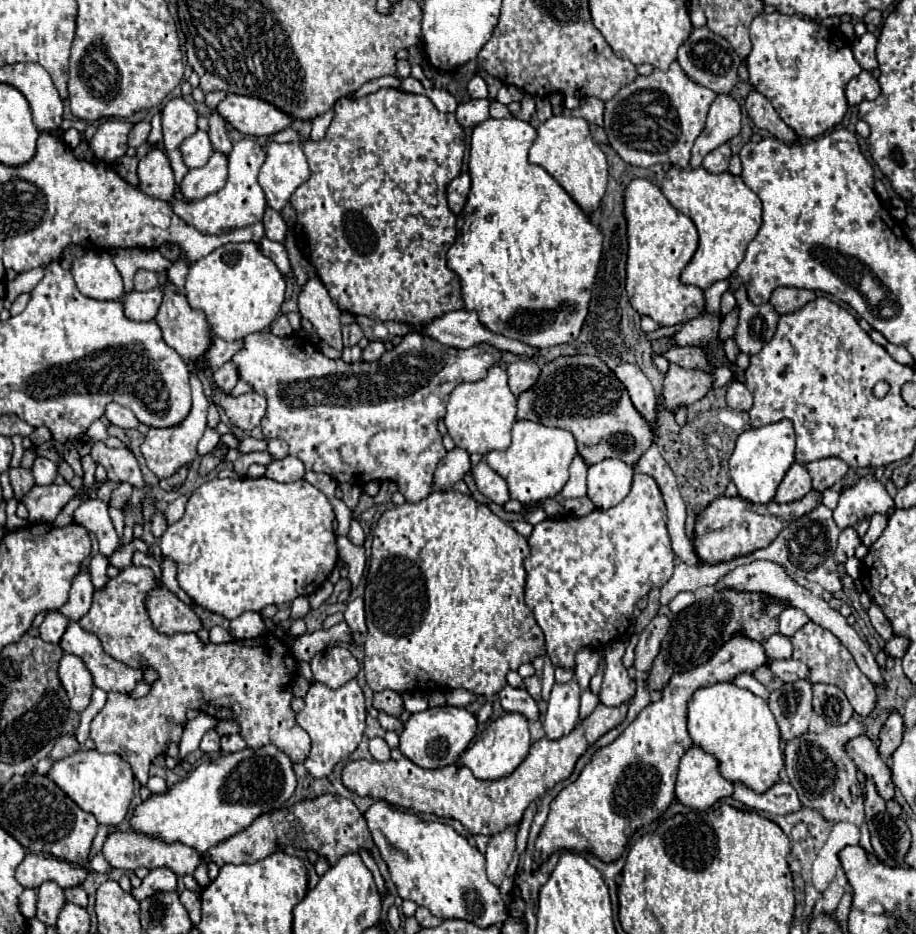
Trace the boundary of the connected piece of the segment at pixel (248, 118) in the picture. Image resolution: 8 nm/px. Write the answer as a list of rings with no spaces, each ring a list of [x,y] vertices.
[[[228,94],[216,112],[244,136],[274,136],[292,124],[292,118],[272,104],[240,94]]]

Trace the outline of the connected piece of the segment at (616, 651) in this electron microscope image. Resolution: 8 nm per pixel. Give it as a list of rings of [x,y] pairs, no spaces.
[[[612,640],[604,648],[606,670],[600,700],[606,706],[620,706],[624,702],[630,702],[636,694],[636,682],[628,676],[628,670],[622,666],[624,650],[626,650],[624,640]]]

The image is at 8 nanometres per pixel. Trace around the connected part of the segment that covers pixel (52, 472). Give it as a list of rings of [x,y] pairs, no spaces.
[[[36,458],[34,466],[32,466],[32,474],[34,474],[34,480],[36,484],[52,484],[58,470],[56,470],[56,462],[48,460],[48,458]]]

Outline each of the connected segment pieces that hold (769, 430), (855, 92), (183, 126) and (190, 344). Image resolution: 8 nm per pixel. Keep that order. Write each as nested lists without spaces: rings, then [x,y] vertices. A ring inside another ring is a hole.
[[[778,420],[762,428],[744,430],[736,440],[734,454],[730,456],[730,478],[734,480],[738,494],[756,504],[770,502],[776,494],[778,484],[794,462],[794,448],[796,440],[790,420]]]
[[[862,70],[846,86],[846,98],[850,106],[862,104],[864,100],[876,100],[878,96],[880,96],[880,84],[868,70]]]
[[[170,98],[164,108],[162,108],[162,128],[164,128],[164,144],[166,144],[166,154],[168,160],[172,164],[176,182],[180,184],[180,180],[184,178],[184,174],[188,172],[186,164],[182,162],[180,156],[180,144],[184,138],[192,136],[198,128],[196,128],[196,110],[182,98]]]
[[[166,280],[166,284],[162,286],[162,294],[164,294],[162,304],[160,304],[158,316],[154,320],[156,320],[156,324],[160,326],[160,330],[164,334],[164,342],[168,346],[172,346],[184,358],[184,362],[188,362],[188,364],[202,360],[202,356],[208,350],[210,340],[212,340],[212,336],[208,334],[208,322],[206,322],[204,314],[198,312],[198,310],[192,310],[188,306],[184,294],[180,294],[174,288],[174,284],[170,284],[170,280]]]

